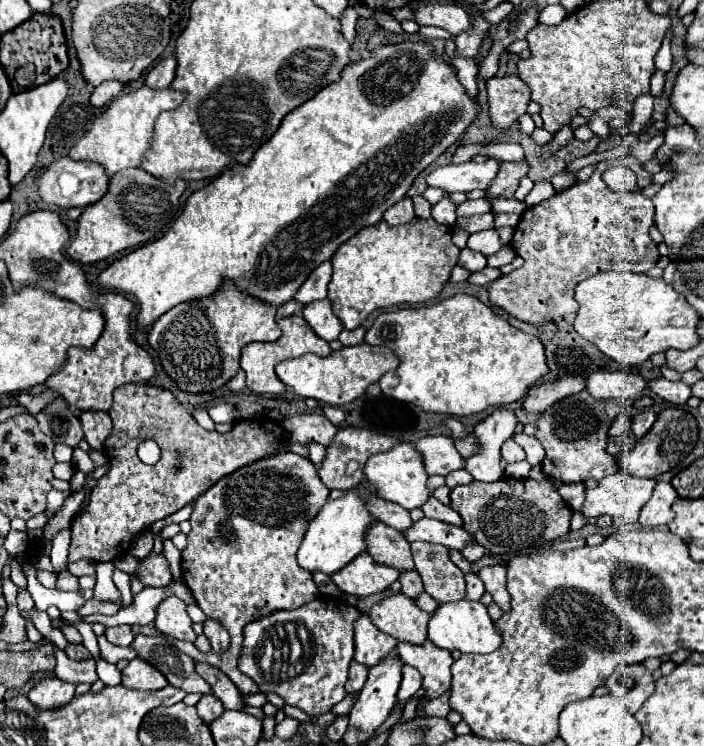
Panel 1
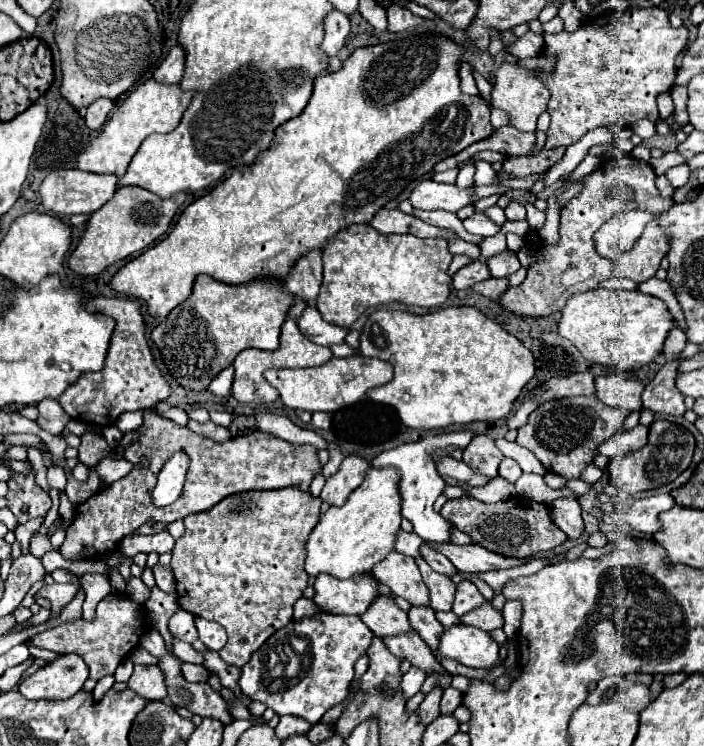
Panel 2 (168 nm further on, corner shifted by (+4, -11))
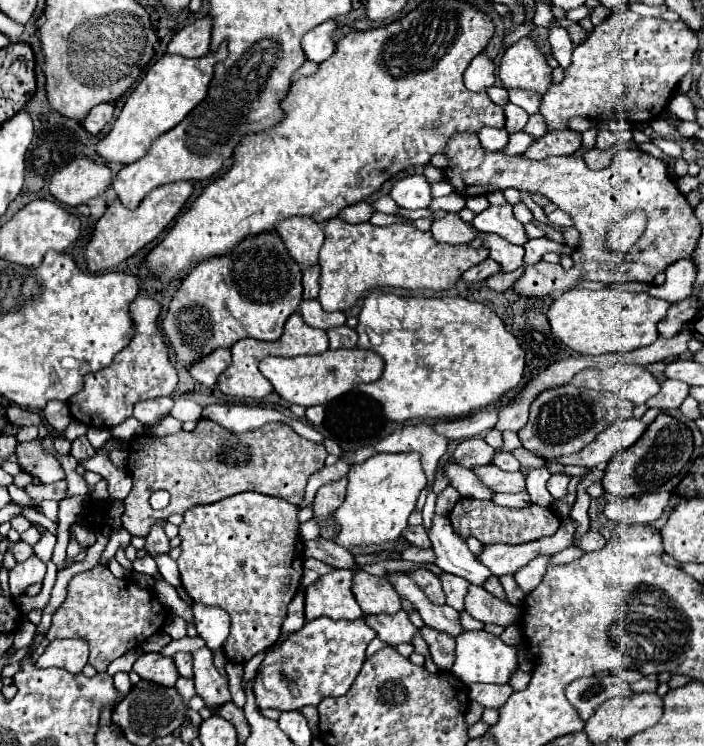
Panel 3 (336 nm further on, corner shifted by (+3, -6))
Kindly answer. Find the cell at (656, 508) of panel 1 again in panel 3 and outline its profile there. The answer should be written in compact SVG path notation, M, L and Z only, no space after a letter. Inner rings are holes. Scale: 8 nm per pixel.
M645 493L641 497L617 499L605 505L605 515L619 523L653 523L669 503L669 493Z

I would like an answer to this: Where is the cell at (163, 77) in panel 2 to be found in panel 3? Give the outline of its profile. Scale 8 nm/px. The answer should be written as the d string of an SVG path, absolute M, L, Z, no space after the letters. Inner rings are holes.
M205 15L197 19L195 23L183 27L169 43L167 51L169 53L179 53L185 57L203 57L209 51L211 43L211 17Z

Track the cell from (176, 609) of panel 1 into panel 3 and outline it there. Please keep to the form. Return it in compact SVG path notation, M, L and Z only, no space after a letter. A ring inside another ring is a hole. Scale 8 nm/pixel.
M203 647L193 653L193 669L195 669L195 691L205 701L205 707L213 713L227 701L231 701L231 693L227 687L227 679L215 669L213 653Z

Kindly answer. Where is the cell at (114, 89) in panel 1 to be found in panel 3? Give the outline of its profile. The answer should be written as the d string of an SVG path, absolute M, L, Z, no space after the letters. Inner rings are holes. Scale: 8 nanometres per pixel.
M103 103L103 105L97 105L91 109L91 113L87 115L87 119L83 121L83 127L91 133L91 135L97 135L111 119L113 119L113 103Z

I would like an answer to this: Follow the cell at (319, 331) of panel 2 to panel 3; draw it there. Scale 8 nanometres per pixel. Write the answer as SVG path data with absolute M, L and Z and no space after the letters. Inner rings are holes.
M303 299L301 305L299 305L299 313L301 317L311 325L311 327L317 327L317 329L331 329L331 327L341 327L345 325L345 313L343 311L333 311L333 313L327 313L323 311L323 307L317 303L317 301L307 301Z

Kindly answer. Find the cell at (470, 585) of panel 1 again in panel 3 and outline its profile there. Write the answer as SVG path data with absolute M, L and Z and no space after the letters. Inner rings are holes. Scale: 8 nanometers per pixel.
M437 573L437 577L441 581L447 605L457 611L463 611L463 597L467 595L469 583L463 583L463 579L459 579L457 575L451 575L451 573Z

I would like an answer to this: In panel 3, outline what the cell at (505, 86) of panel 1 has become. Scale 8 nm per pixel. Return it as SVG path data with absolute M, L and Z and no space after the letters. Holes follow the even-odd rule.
M523 37L511 45L503 53L499 65L499 77L505 89L521 87L533 89L541 95L551 85L551 71L553 69L547 65L543 51L531 37Z

